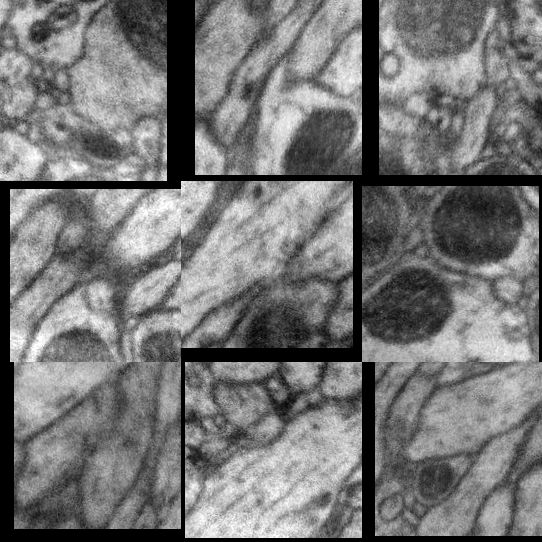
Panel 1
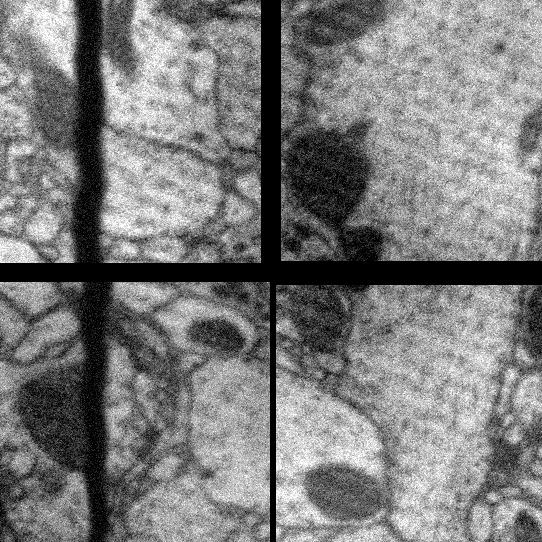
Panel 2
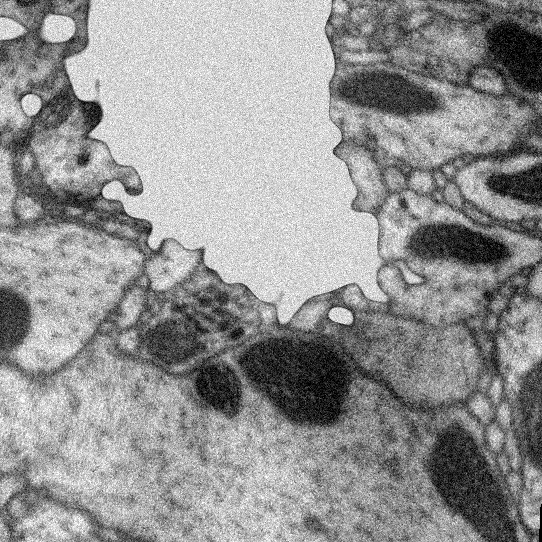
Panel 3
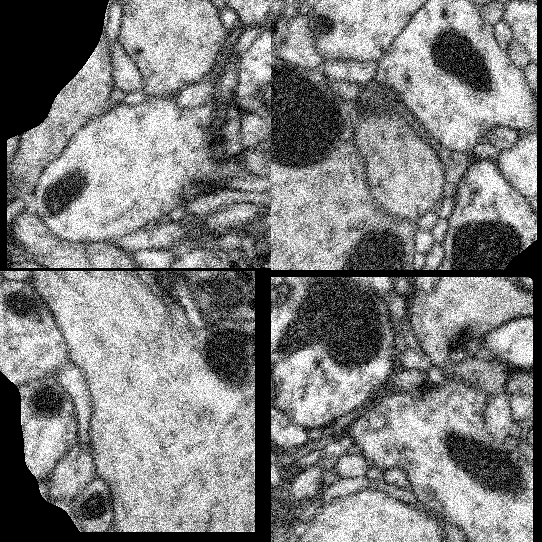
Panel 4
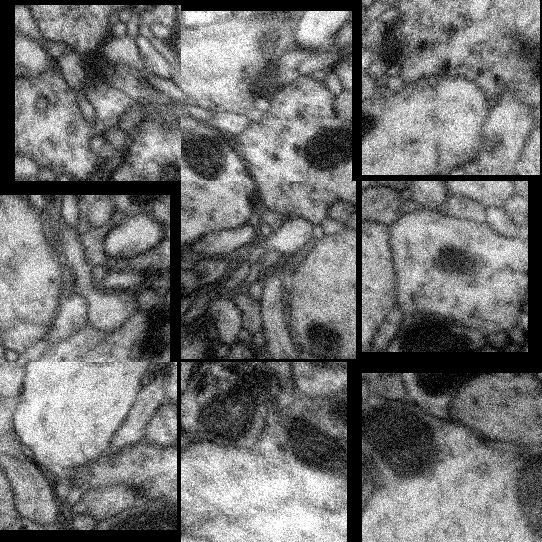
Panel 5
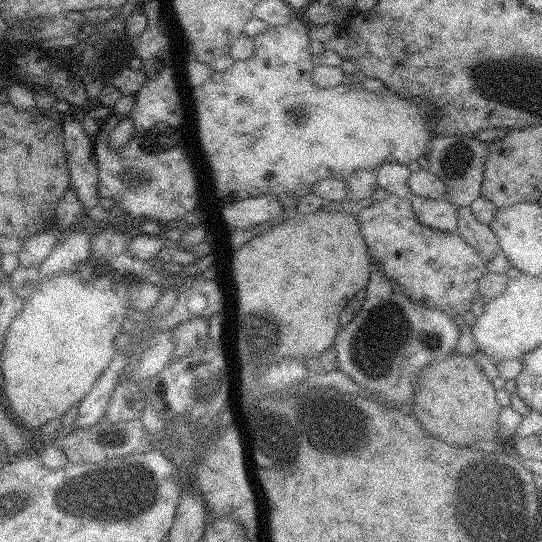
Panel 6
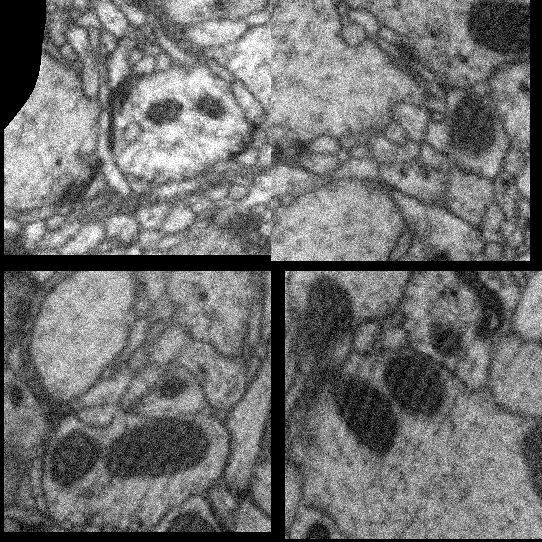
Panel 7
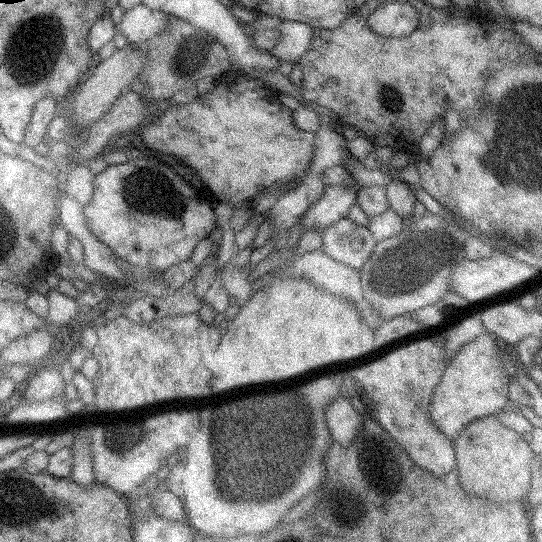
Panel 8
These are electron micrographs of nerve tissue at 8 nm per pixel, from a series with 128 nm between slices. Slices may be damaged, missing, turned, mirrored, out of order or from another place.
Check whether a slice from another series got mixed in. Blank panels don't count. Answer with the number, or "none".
1

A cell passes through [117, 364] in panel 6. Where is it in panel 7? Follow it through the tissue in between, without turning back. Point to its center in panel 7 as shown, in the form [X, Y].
[107, 392]

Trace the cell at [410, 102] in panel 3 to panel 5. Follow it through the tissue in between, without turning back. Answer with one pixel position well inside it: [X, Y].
[300, 164]

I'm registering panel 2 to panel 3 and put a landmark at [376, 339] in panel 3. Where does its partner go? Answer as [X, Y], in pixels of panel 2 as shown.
[247, 107]

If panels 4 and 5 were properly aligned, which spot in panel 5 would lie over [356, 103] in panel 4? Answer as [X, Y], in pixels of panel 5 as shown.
[414, 383]

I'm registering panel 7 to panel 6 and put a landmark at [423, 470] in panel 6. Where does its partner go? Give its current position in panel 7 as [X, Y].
[488, 424]

